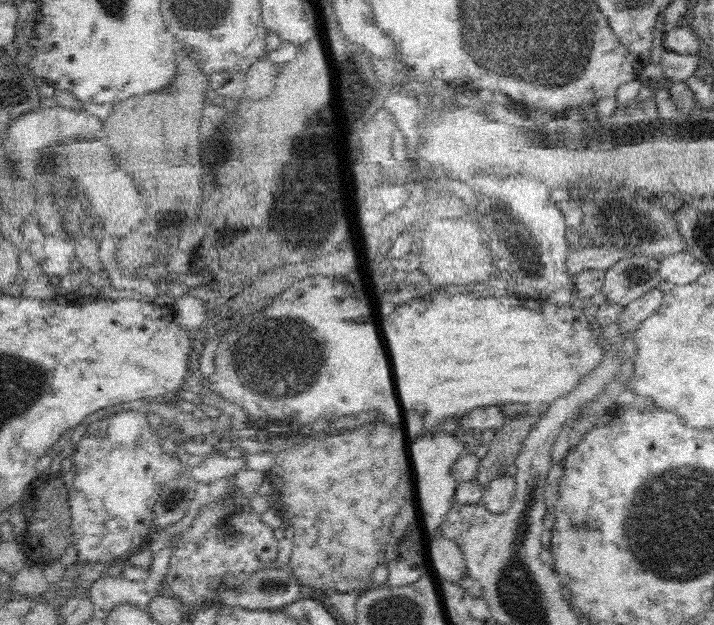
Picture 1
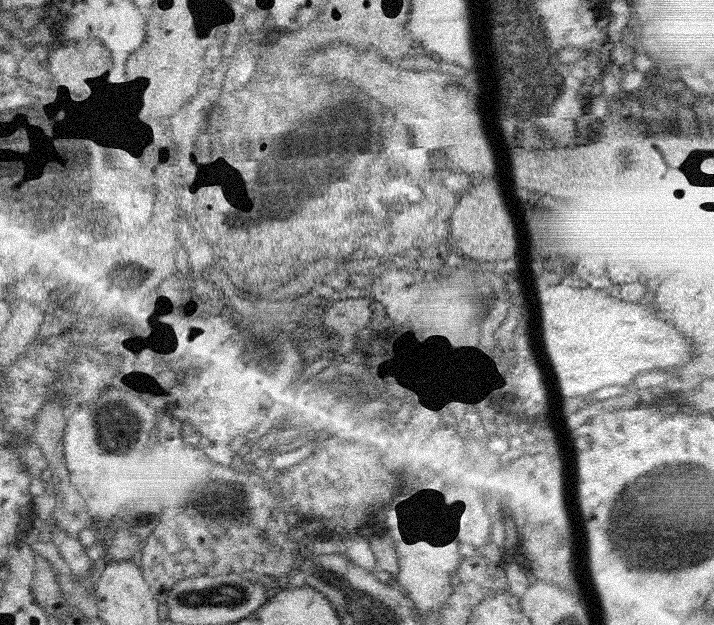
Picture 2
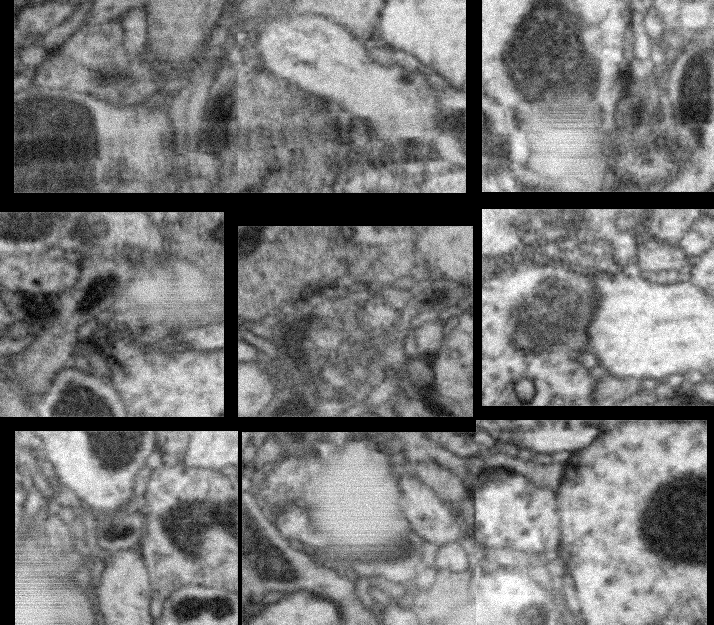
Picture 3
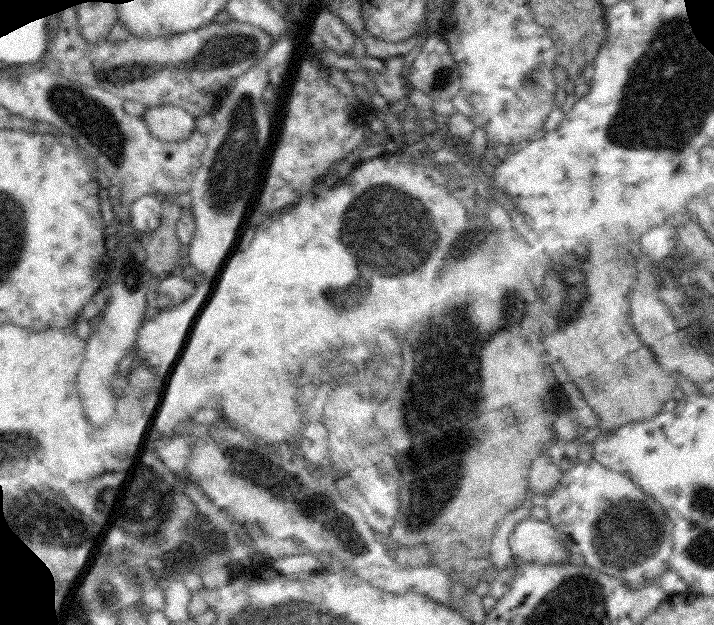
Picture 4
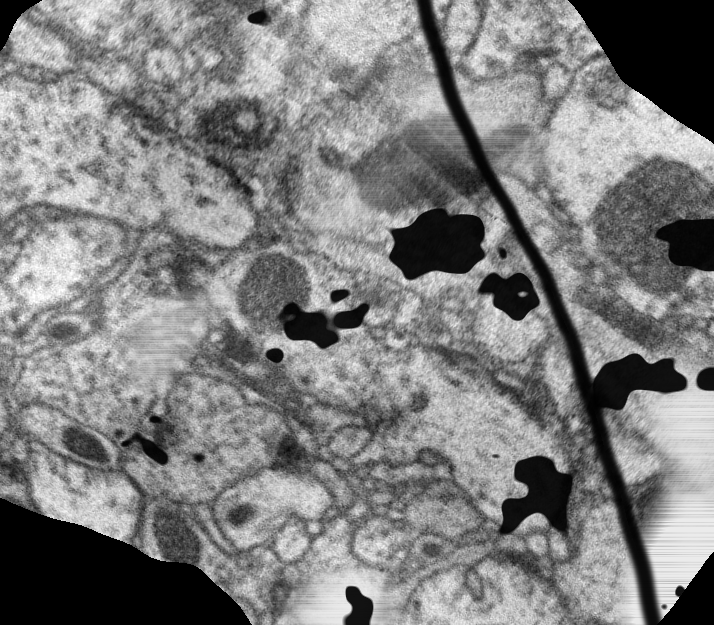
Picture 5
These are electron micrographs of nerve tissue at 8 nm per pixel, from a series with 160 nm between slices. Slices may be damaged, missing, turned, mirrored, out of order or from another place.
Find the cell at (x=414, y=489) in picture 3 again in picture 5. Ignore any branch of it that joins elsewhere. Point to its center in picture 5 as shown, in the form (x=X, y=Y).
(x=291, y=544)

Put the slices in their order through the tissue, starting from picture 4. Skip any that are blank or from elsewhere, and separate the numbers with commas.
4, 1, 5, 2, 3

